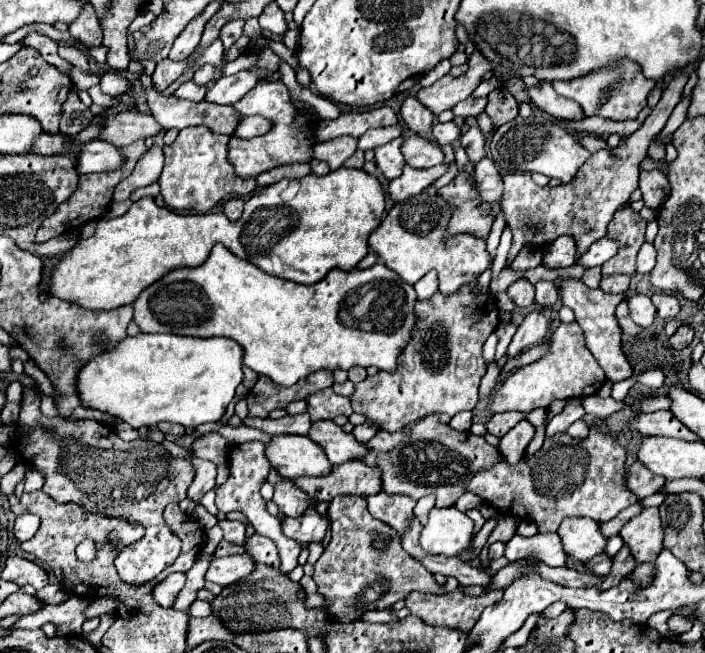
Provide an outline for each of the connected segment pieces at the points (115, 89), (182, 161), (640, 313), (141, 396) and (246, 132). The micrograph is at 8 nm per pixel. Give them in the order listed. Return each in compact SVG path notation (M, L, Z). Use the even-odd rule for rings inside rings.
M107 71L101 77L101 91L107 95L123 95L131 87L131 81L125 79L119 71Z
M187 127L179 131L173 145L165 147L165 167L159 177L161 195L169 209L207 213L231 197L247 197L259 183L255 179L241 179L235 175L233 165L227 159L229 137L217 135L205 127Z
M633 295L627 299L629 305L629 315L631 319L639 325L639 327L649 327L655 319L655 305L651 303L651 299L647 295Z
M139 333L137 337L125 337L115 349L103 351L83 363L77 371L77 393L81 407L107 413L115 419L129 423L133 429L153 427L161 421L179 423L193 429L201 423L221 421L229 401L235 395L237 385L243 381L243 347L227 337L181 337L173 333Z
M251 115L251 117L243 117L243 121L239 123L235 135L241 139L251 139L255 135L265 135L271 129L271 121L261 117L261 115Z

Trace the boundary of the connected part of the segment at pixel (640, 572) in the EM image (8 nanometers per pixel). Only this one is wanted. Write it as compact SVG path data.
M641 563L641 565L637 565L637 569L629 577L635 579L637 583L641 583L641 585L649 585L651 579L653 579L653 565L651 563Z

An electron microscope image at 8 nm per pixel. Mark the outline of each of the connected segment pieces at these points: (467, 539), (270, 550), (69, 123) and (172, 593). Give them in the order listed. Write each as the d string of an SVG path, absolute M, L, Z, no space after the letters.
M433 507L423 525L419 545L433 555L459 557L471 543L473 521L455 507Z
M255 533L255 535L245 539L245 549L251 553L251 557L255 561L279 569L279 553L277 553L277 547L271 539L261 537L261 535Z
M69 93L67 101L63 103L63 113L61 113L61 125L59 131L65 135L75 135L79 131L83 131L91 121L95 119L95 115L91 113L89 107L85 107L77 93Z
M171 573L167 575L153 591L155 595L155 601L163 607L171 607L175 603L175 597L177 593L183 589L185 585L185 573Z

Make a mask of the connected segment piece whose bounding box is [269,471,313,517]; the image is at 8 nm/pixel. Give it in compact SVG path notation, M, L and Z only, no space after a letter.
M271 471L269 473L269 483L273 483L273 487L275 487L273 501L277 503L279 511L285 517L301 517L307 509L313 507L311 497L307 497L307 493L297 489L291 481L283 479L279 473Z

